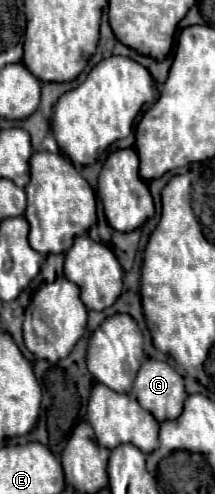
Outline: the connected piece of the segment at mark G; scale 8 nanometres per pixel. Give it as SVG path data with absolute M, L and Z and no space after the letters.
M146 359L132 389L138 403L150 411L160 423L176 419L186 399L182 375L166 361Z

